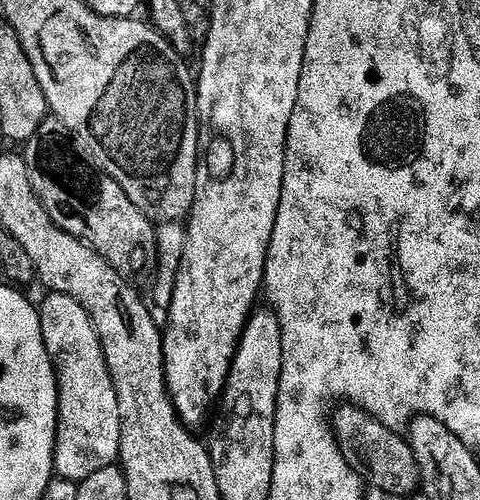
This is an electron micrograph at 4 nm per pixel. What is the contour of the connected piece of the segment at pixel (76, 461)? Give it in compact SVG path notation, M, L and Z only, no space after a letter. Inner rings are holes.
M49 292L44 302L39 302L40 326L46 343L46 351L52 356L56 370L58 408L56 411L56 460L54 473L57 478L79 483L102 467L116 465L119 458L118 398L112 376L100 346L100 337L86 311L74 299L61 293Z

